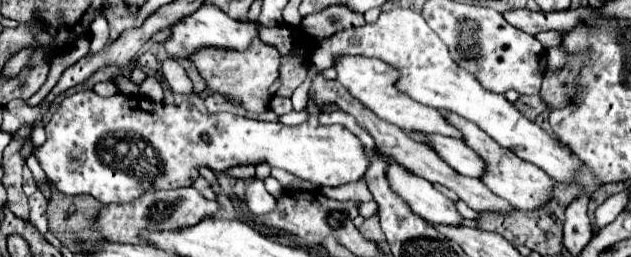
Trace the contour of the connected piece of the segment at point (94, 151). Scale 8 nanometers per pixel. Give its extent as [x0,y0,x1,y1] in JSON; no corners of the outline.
[35,91,371,203]

